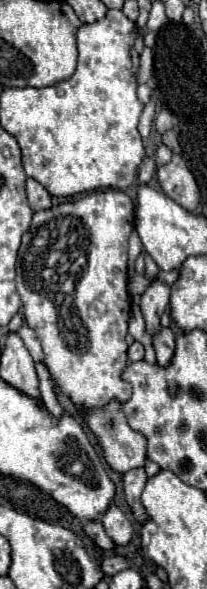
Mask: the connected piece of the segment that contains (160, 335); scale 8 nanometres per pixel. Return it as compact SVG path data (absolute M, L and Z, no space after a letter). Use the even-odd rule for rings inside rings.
M160 329L152 335L152 347L160 365L168 365L174 355L174 333L172 329Z

